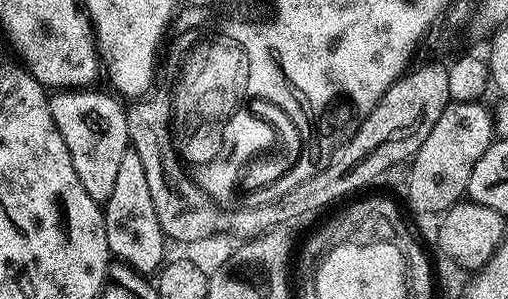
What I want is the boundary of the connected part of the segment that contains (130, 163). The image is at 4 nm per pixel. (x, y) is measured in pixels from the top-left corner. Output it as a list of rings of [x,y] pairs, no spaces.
[[[132,149],[123,153],[123,162],[120,163],[119,173],[115,177],[115,189],[109,200],[103,204],[103,210],[110,256],[146,277],[152,276],[166,262],[167,238],[160,228],[159,218],[155,215],[155,204],[151,201],[142,158]]]

